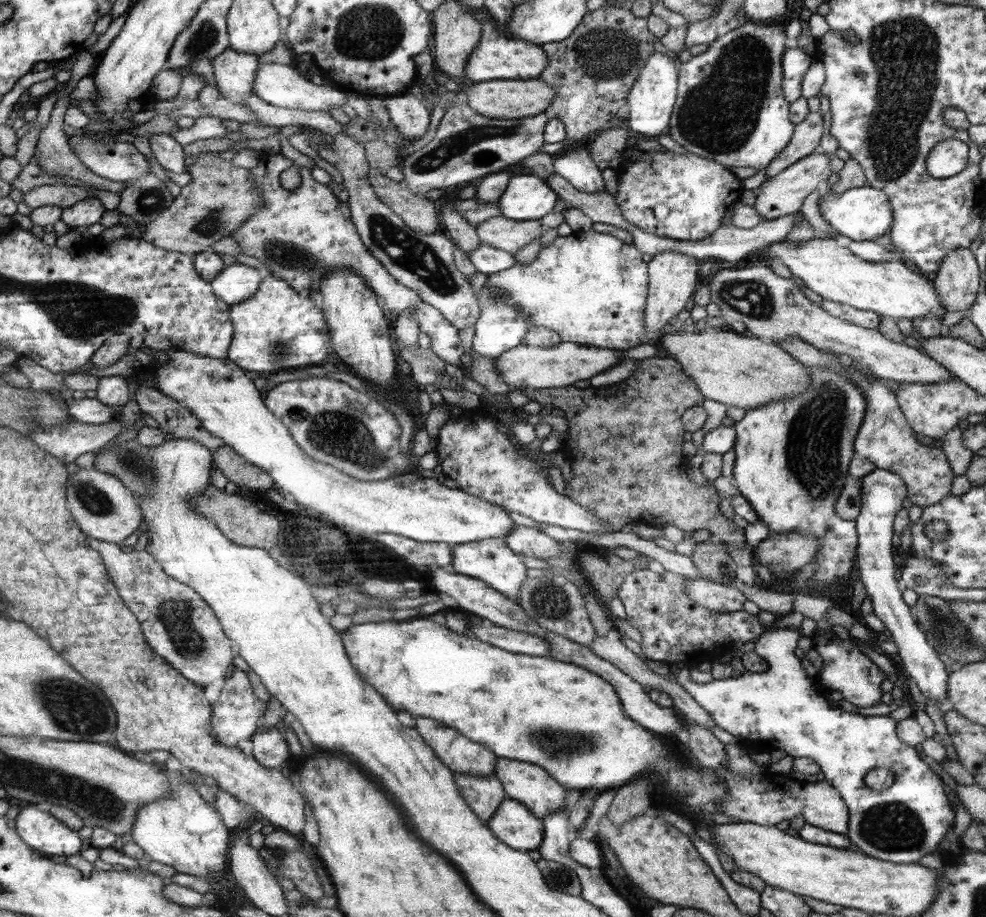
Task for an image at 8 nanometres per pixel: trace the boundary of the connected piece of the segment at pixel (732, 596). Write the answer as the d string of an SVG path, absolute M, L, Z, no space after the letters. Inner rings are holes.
M688 577L686 580L686 592L697 604L708 608L713 612L722 614L743 610L747 596L734 586L724 586L706 579L696 580Z

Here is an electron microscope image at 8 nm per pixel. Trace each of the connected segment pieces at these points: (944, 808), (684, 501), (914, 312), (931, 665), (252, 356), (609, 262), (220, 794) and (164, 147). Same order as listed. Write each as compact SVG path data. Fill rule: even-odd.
M777 620L775 623L769 625L767 630L764 631L764 634L756 639L754 647L756 654L764 658L766 663L768 663L768 670L766 670L766 672L748 674L745 678L739 676L737 678L726 678L726 680L714 679L712 682L708 682L708 684L698 684L698 682L694 682L694 680L690 678L690 668L688 668L686 664L678 662L678 664L668 665L671 672L675 675L677 682L684 687L684 690L688 691L688 694L690 694L704 710L708 711L710 717L714 719L714 722L720 726L720 728L723 728L726 732L730 732L740 743L745 740L751 740L763 744L768 749L784 750L787 755L794 756L794 758L812 758L814 762L817 762L818 766L820 766L820 770L822 770L822 774L824 774L825 781L839 790L840 796L843 797L847 803L847 807L850 809L850 827L848 828L847 835L850 840L858 846L861 852L867 853L880 860L892 861L894 864L918 863L918 860L924 858L926 854L937 853L942 838L952 830L952 824L954 824L955 821L954 807L950 805L950 798L948 798L948 794L946 794L946 788L944 788L942 778L940 778L918 754L902 754L902 742L904 740L898 735L898 722L894 718L891 718L889 714L867 716L861 715L860 713L846 712L844 710L834 710L834 708L830 706L830 700L826 700L826 688L824 688L822 682L816 679L816 684L814 684L812 680L808 680L806 674L804 674L804 668L802 668L800 658L794 654L794 648L798 646L800 636L802 636L802 634L800 634L799 627L790 625L787 620ZM876 768L886 768L886 770L894 772L894 783L884 791L874 791L874 789L866 787L866 783L864 783L866 774L872 772L872 770L876 770Z
M658 356L645 358L636 360L636 371L630 375L630 378L623 380L619 383L618 387L608 387L608 386L600 386L600 388L596 387L588 387L579 389L578 387L565 386L562 388L530 388L530 387L522 387L520 392L525 393L530 401L538 402L542 407L550 407L552 408L552 415L562 416L568 421L569 429L569 437L566 438L566 442L564 445L560 446L555 453L555 458L551 455L551 460L549 463L551 465L555 465L558 469L562 469L565 464L569 464L572 467L572 480L566 484L566 488L564 488L564 495L571 498L572 501L575 501L577 504L583 506L584 509L587 509L589 512L592 512L597 518L600 520L604 520L603 522L607 525L607 530L609 533L623 531L628 524L644 524L656 528L664 527L664 526L676 526L681 530L695 532L698 530L708 530L714 537L717 537L720 541L724 542L726 545L730 547L746 547L746 534L743 528L738 527L734 524L733 520L728 519L724 514L720 513L719 503L720 498L716 488L713 486L713 482L709 479L707 480L706 486L699 486L694 482L690 482L689 475L686 474L686 468L690 468L689 462L684 460L684 456L682 456L682 442L684 442L684 428L682 428L682 414L687 410L687 408L692 408L695 406L700 406L703 403L703 393L700 392L699 387L696 386L696 382L692 380L690 376L687 376L687 373L684 372L682 366L674 360L672 357L660 358ZM596 436L596 440L592 440L592 442L582 442L580 438L594 438Z
M812 238L800 246L788 244L786 240L774 242L754 252L761 263L771 266L773 263L786 265L792 275L802 279L806 287L818 293L826 300L847 304L858 310L871 310L882 316L892 318L920 318L936 314L944 318L946 306L936 293L931 276L913 272L906 264L895 259L892 262L872 263L864 261L851 249L838 246L836 239Z
M875 468L871 474L861 479L861 488L861 512L855 520L859 542L855 564L859 570L859 577L873 605L874 616L880 618L892 634L892 641L898 647L898 656L902 660L905 673L916 682L926 698L938 700L938 704L942 706L942 702L947 698L948 672L944 662L940 660L938 651L928 643L925 632L919 627L913 608L903 600L903 590L896 579L896 563L892 556L894 517L903 508L904 499L907 498L907 487L894 472Z
M264 274L259 290L251 299L231 305L231 320L235 326L228 359L248 372L278 372L296 366L322 364L330 350L330 329L307 295L303 295L272 274Z
M573 231L571 235L559 236L544 245L538 256L529 264L515 264L497 274L487 275L487 282L478 292L481 313L474 325L475 335L472 351L490 357L499 358L504 352L525 344L524 338L530 326L544 326L559 333L563 342L584 344L615 351L628 350L650 342L650 333L646 331L644 312L646 294L650 294L650 273L648 264L642 260L640 249L634 244L626 244L619 237L608 233Z
M220 788L216 790L216 801L213 805L223 817L223 823L233 829L245 824L249 825L260 818L258 814L240 803L236 797Z
M150 134L148 142L160 166L178 174L188 172L183 146L172 135Z

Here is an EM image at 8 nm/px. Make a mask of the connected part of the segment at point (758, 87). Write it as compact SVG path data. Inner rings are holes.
M742 18L739 28L717 37L707 52L682 63L679 102L672 116L670 137L687 151L728 167L762 170L774 162L786 150L794 130L794 122L790 120L791 103L782 90L781 59L786 51L785 38L778 24L766 25Z

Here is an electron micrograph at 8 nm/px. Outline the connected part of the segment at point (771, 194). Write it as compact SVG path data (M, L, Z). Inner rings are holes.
M819 150L801 158L797 163L791 164L776 176L766 179L758 190L755 190L756 201L754 202L754 208L758 210L758 214L764 220L776 220L776 218L792 215L796 211L800 211L806 196L810 192L814 192L822 180L828 180L833 172L831 163L829 155Z

